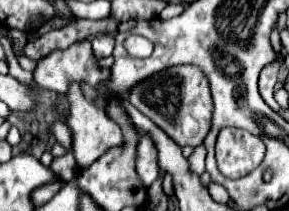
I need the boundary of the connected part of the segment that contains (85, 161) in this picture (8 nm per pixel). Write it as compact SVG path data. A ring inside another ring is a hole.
M72 82L66 95L69 104L69 117L67 117L67 125L73 137L73 145L71 145L71 153L77 161L79 169L89 167L101 153L105 153L105 149L113 147L113 145L121 145L121 129L117 129L117 125L113 125L113 121L109 121L109 117L105 117L105 113L101 109L97 109L94 103L83 97L80 85Z

